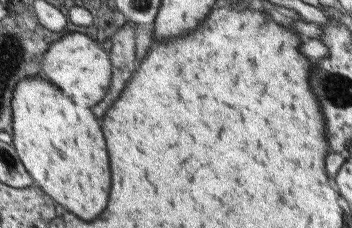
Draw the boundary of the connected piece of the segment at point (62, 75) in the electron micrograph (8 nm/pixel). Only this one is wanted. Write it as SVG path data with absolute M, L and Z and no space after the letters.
M63 32L60 39L50 42L40 58L40 71L33 77L44 79L60 88L74 103L94 105L102 99L110 84L110 59L102 45L96 45L90 37L79 32Z

